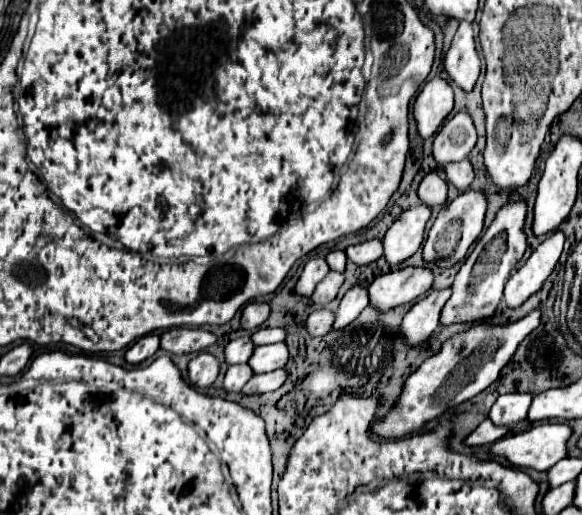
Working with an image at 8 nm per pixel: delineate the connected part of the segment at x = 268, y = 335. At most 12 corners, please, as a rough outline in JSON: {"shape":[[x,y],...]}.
{"shape":[[259,329],[251,335],[255,345],[279,343],[283,329]]}

